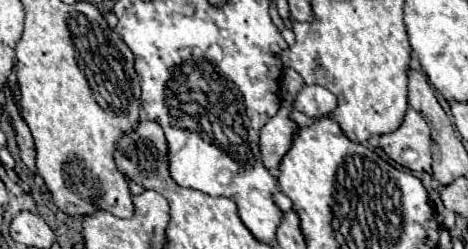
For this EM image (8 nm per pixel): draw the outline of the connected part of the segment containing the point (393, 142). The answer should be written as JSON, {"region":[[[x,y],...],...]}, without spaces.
{"region":[[[408,108],[402,126],[390,134],[380,136],[380,148],[402,168],[414,172],[428,172],[432,162],[430,128],[420,112]]]}

